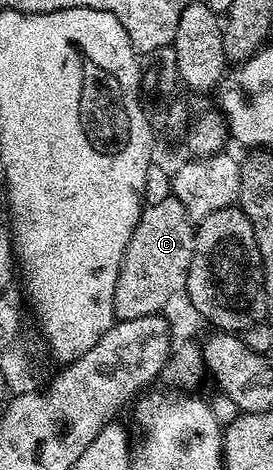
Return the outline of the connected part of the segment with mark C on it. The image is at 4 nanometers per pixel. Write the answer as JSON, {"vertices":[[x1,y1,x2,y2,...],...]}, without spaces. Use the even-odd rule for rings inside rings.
{"vertices":[[173,195,143,208,132,238,125,245,113,292,114,316,118,321,161,315,168,321,175,342,196,337,202,320,186,289,195,249,194,231,192,219]]}

